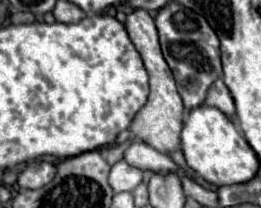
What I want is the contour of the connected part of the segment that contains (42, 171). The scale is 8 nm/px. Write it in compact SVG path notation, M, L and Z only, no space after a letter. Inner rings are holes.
M37 161L19 173L17 183L23 189L39 189L39 187L47 185L47 181L51 181L51 177L55 177L55 165L45 163L45 161Z

